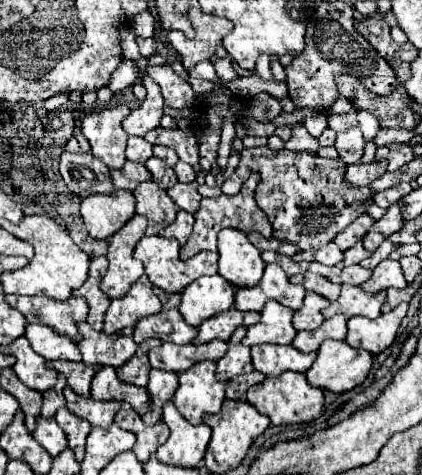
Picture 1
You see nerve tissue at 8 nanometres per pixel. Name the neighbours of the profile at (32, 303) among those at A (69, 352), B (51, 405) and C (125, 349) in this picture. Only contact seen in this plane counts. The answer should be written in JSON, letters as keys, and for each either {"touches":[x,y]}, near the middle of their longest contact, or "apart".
{"A":{"touches":[54,330]},"B":"apart","C":{"touches":[78,331]}}

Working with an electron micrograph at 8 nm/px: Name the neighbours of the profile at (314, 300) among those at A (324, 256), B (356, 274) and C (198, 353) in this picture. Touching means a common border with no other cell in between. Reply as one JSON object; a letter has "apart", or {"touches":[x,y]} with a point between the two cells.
{"A":"apart","B":"apart","C":"apart"}

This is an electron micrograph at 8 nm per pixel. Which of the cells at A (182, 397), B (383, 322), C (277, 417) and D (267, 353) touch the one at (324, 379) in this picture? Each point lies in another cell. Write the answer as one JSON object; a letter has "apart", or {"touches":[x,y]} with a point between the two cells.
{"A":"apart","B":{"touches":[358,347]},"C":{"touches":[312,384]},"D":{"touches":[312,363]}}

